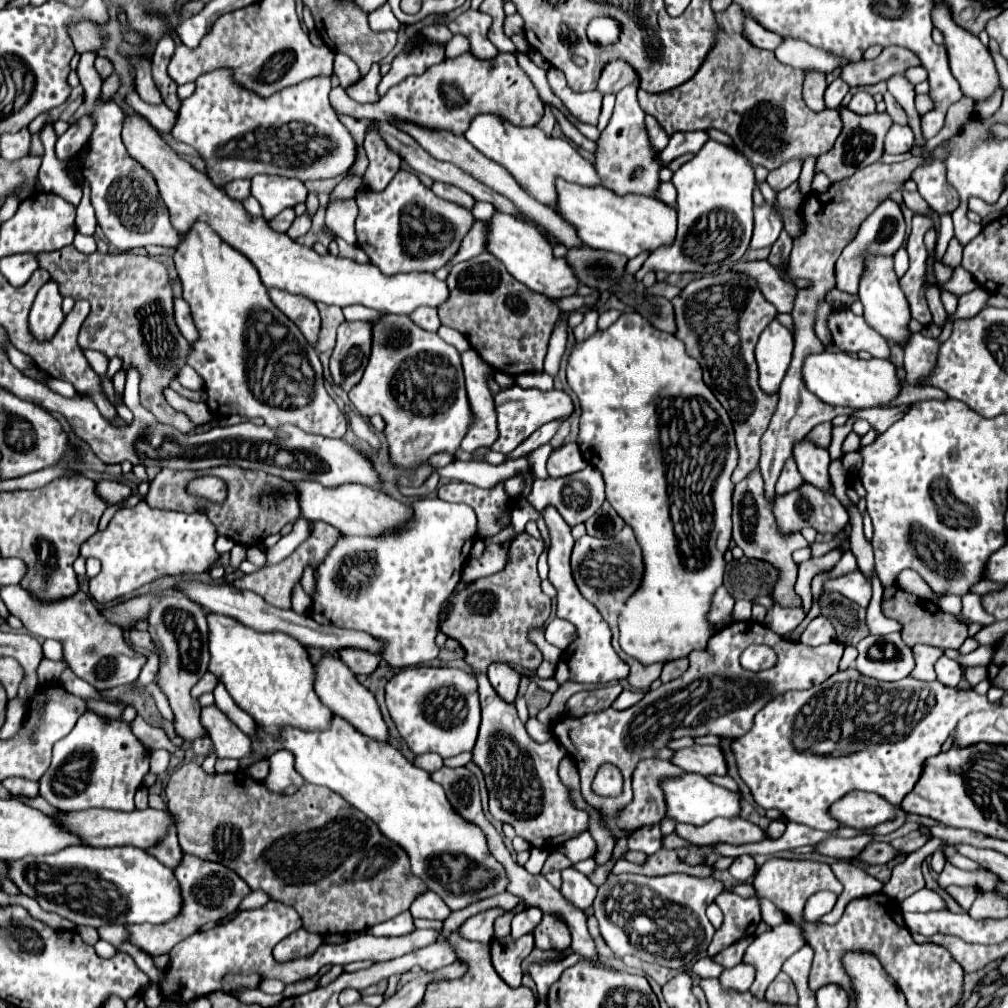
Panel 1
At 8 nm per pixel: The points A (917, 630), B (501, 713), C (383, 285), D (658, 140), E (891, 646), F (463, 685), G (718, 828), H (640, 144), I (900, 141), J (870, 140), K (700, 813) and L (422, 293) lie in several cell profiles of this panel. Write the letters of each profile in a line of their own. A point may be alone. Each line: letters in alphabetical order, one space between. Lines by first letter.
A
B
C L
D
E
F
G
H
I
J
K

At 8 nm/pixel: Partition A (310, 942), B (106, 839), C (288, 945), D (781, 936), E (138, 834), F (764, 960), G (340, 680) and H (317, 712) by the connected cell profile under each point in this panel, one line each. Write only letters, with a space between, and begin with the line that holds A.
A C
B E
D F
G
H

